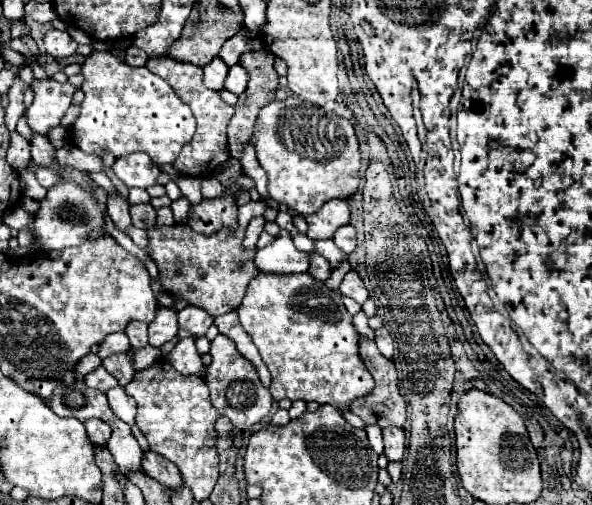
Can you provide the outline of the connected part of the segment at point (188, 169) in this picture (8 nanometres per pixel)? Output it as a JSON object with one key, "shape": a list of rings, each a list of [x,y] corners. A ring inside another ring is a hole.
{"shape":[[[167,56],[167,58],[149,58],[147,68],[153,74],[157,74],[163,80],[169,82],[169,86],[191,108],[191,112],[193,112],[193,116],[197,120],[197,130],[195,130],[191,142],[183,146],[181,154],[173,162],[173,168],[179,170],[185,176],[197,176],[197,178],[211,176],[211,174],[205,174],[205,172],[213,172],[217,166],[221,166],[223,162],[229,160],[227,124],[229,124],[229,120],[233,116],[233,106],[225,104],[221,100],[219,92],[213,92],[203,84],[203,68],[201,66],[193,66],[193,64],[187,64],[187,62],[177,62],[177,60]]]}

